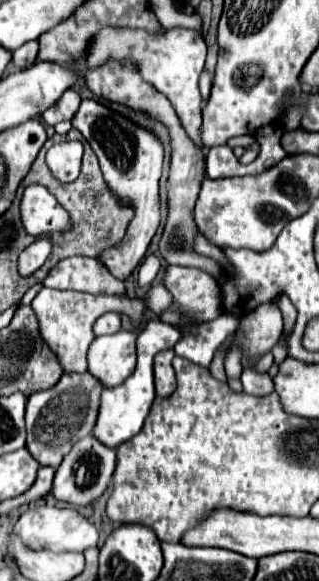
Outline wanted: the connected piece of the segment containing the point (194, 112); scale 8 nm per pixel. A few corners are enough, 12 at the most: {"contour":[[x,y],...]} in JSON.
{"contour":[[105,28],[89,64],[137,60],[143,78],[169,98],[191,140],[199,140],[197,30],[149,34]]}

